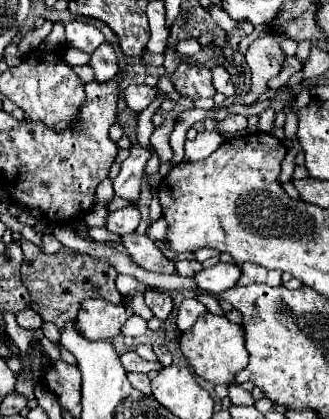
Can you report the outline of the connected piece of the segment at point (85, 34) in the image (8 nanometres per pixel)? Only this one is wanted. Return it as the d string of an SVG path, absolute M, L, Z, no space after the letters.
M70 21L66 25L66 45L68 47L74 47L74 49L80 49L92 55L94 49L102 43L104 43L104 35L94 25L88 25L82 21Z

